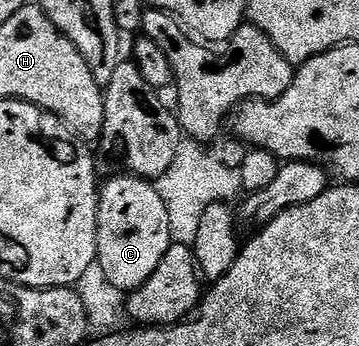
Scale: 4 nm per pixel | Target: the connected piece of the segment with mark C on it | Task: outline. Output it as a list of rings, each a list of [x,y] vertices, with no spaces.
[[[114,174],[110,181],[103,183],[98,197],[98,258],[97,264],[104,266],[104,274],[112,286],[116,286],[124,294],[129,294],[148,278],[160,266],[160,258],[170,248],[172,241],[169,234],[168,212],[161,200],[157,187],[149,180],[129,174]]]

